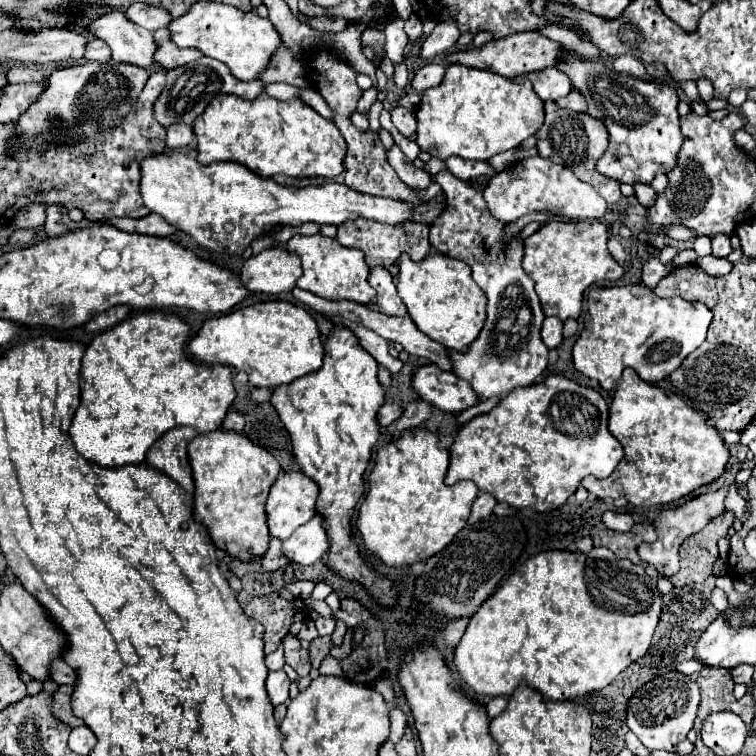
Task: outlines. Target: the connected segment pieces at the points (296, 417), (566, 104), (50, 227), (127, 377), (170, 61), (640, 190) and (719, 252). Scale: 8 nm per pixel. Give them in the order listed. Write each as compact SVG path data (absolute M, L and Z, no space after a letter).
M335 327L325 341L325 361L319 371L277 387L271 397L271 405L289 431L295 461L319 485L315 511L325 521L331 545L325 567L347 581L363 585L379 605L395 607L399 597L395 585L383 575L377 575L359 555L357 545L351 543L351 515L363 495L363 473L369 465L373 445L381 435L377 411L383 403L385 395L377 381L377 361L359 347L359 341L353 339L347 327Z
M571 91L567 97L557 99L555 103L559 107L563 107L563 109L571 109L571 111L577 111L577 113L583 113L585 111L585 97L579 95L577 91Z
M51 205L46 208L44 230L49 237L59 233L69 233L71 229L77 229L77 223L73 223L68 216L68 210L59 205Z
M145 311L125 319L91 341L81 367L81 405L69 429L71 441L85 459L103 467L141 463L145 461L149 447L173 427L187 425L199 433L209 433L221 427L225 413L235 399L231 369L227 365L193 361L185 351L189 331L189 325L175 313Z
M161 27L157 29L155 33L155 41L159 45L157 53L155 53L155 63L163 69L175 69L175 67L181 67L181 65L187 65L195 59L201 57L201 51L197 49L179 49L171 39L169 39L169 31L167 27Z
M635 183L635 185L633 185L633 189L635 189L635 197L637 197L637 201L639 201L643 207L653 205L653 201L655 201L657 193L653 191L653 187L651 187L651 185L647 185L647 183Z
M719 235L719 237L713 237L713 251L711 251L711 255L715 255L715 257L727 257L731 253L731 243L729 243L729 239L723 235Z

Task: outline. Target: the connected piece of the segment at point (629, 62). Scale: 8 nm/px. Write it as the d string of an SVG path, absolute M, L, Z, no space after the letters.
M621 55L621 57L617 57L613 61L613 67L619 73L627 73L627 75L633 75L633 77L645 77L643 63L637 57L633 57L633 55Z

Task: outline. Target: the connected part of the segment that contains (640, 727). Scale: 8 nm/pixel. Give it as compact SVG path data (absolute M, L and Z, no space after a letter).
M669 671L643 685L631 697L627 709L627 725L647 749L675 751L677 743L681 743L687 737L689 729L693 727L699 703L701 703L701 695L695 679L679 671Z

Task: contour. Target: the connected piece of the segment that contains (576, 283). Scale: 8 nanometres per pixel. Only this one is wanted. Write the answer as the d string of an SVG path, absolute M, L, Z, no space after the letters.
M551 221L543 225L537 233L525 239L525 257L523 257L523 269L527 275L535 281L535 291L541 299L541 307L545 315L555 315L561 321L573 317L577 319L581 315L581 303L583 303L583 291L595 283L595 281L617 281L623 275L623 267L611 257L607 251L607 239L609 239L609 227L601 221Z

